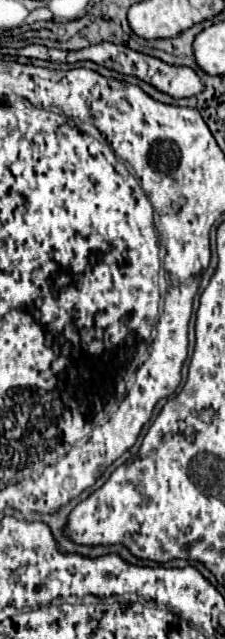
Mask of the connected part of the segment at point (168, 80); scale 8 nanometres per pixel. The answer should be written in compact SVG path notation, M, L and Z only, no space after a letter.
M101 42L101 44L93 44L87 46L83 50L75 50L75 52L65 52L65 50L57 50L57 48L45 48L45 46L27 46L17 50L17 56L25 56L25 58L39 58L39 60L49 60L49 62L65 62L65 64L75 64L79 60L93 60L105 68L111 68L119 74L133 74L137 78L141 78L143 82L149 82L151 86L155 86L157 90L173 96L173 98L189 98L189 96L197 96L199 92L203 92L203 82L197 76L197 72L189 66L173 66L167 64L159 58L135 52L127 46L117 46L111 42Z

